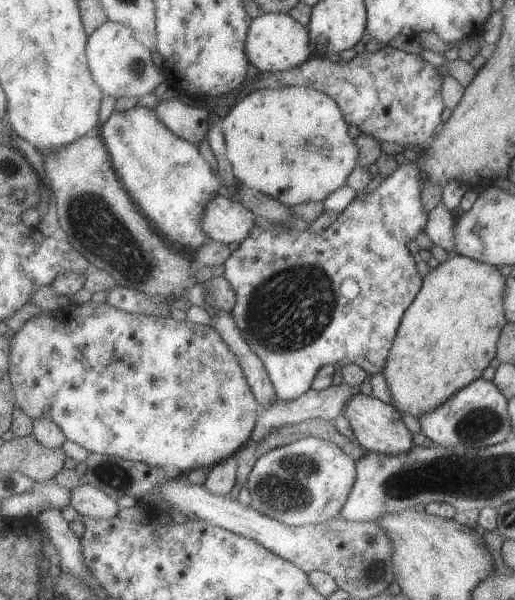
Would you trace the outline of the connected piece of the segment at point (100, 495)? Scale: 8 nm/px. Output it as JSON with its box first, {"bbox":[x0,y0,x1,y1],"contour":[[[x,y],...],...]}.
{"bbox":[71,483,119,519],"contour":[[[86,483],[72,491],[71,504],[79,514],[91,518],[109,519],[115,518],[119,512],[117,500],[107,495],[103,490]]]}

